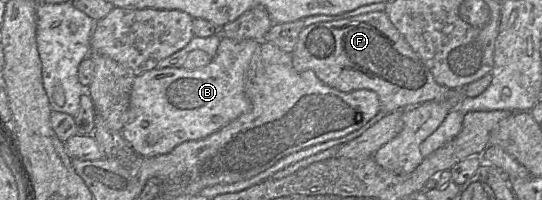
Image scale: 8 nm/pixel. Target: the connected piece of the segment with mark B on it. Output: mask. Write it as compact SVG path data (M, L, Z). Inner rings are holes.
M221 38L210 63L202 68L152 69L135 77L128 119L121 133L139 157L155 157L178 145L202 139L222 129L250 110L245 81L252 55L260 42Z

